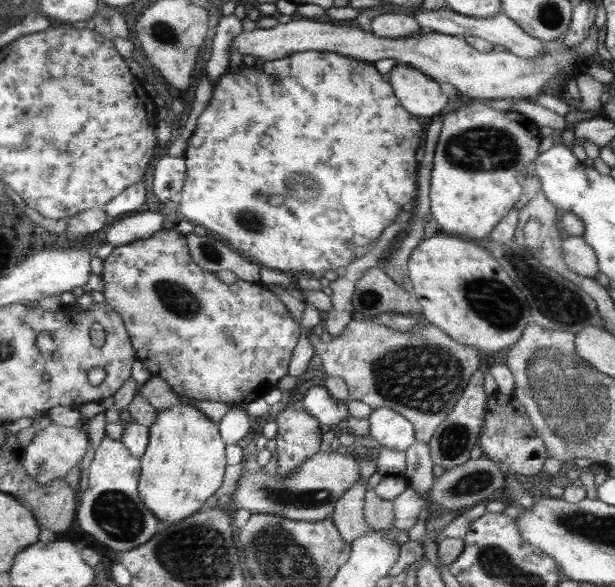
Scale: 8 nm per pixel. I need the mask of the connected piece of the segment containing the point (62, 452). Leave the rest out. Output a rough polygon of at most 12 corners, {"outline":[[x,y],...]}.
{"outline":[[51,423],[23,449],[24,469],[40,484],[81,462],[88,431]]}

